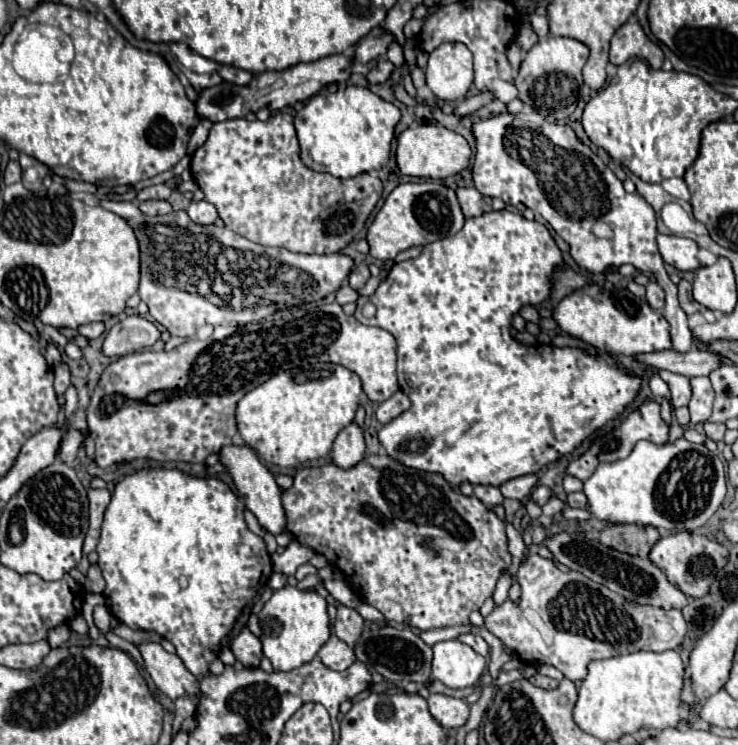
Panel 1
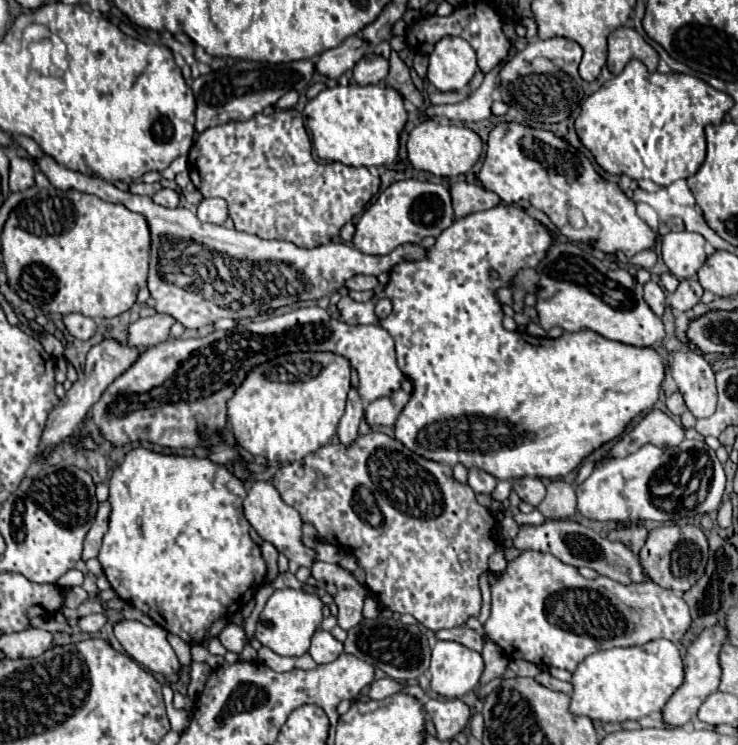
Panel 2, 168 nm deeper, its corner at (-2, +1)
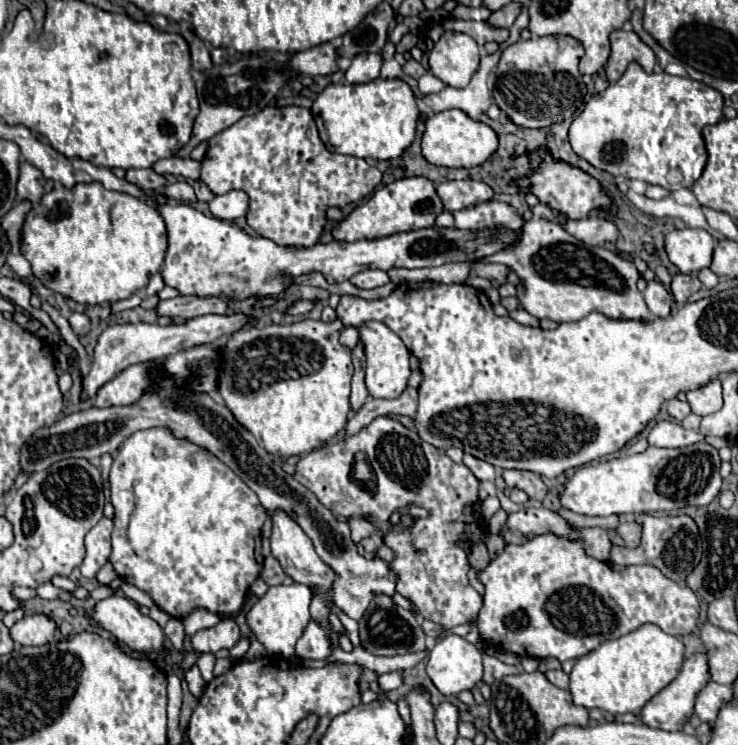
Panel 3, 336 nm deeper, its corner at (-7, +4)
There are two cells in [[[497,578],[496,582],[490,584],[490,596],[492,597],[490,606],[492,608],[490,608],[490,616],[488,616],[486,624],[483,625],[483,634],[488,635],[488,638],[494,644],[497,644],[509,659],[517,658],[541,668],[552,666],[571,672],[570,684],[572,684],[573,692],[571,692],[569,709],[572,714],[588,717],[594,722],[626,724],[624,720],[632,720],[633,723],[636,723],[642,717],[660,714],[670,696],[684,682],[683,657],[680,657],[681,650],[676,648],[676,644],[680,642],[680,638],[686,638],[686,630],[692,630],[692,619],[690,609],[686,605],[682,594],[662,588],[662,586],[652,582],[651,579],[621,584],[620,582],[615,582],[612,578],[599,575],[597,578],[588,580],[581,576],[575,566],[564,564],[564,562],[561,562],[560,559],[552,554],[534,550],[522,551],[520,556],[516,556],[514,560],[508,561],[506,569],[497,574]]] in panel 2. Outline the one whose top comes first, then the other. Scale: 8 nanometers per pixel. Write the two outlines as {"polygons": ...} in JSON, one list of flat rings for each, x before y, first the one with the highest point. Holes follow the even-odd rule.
{"polygons":[[[534,550,522,551,520,552,520,556,516,556,514,560,508,561,506,569,500,572,500,574,497,574,497,578,498,580,496,580,496,582,490,584,490,596,492,597,490,606,492,608,490,608,490,616,488,616,486,624,483,625,483,634,488,635,488,638,490,638,494,644,497,644,504,651,504,655,508,656,509,659,517,658,525,660,541,668,549,668,552,666,573,673,574,670,577,670,577,666,580,662,583,662,586,657,590,656,590,654,594,654,594,652,598,652,598,650,606,650,614,647,638,646,661,638,678,644,680,638,686,638,686,630,692,630,690,609,688,605,686,605,683,595,674,593,673,590,662,588,662,586,658,586,658,584,652,582,651,579,621,584,620,582,615,582,612,578,599,575,597,578,588,580,581,576,575,566,564,564,564,562,561,562,560,559,552,554]],[[665,638,638,646,598,650,572,673,570,712,602,723,621,723,660,714,670,696,684,682,683,657,676,644]]]}

